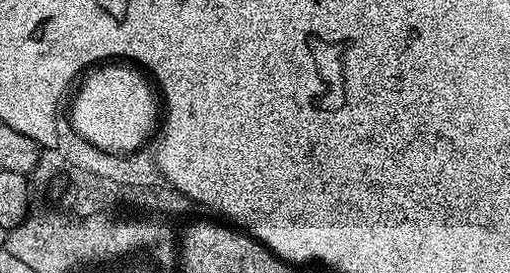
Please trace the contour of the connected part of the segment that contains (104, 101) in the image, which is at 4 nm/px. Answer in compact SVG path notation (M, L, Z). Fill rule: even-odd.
M110 62L91 69L73 102L69 122L79 137L104 152L132 154L156 128L150 119L150 94L144 82L126 72L126 64Z

